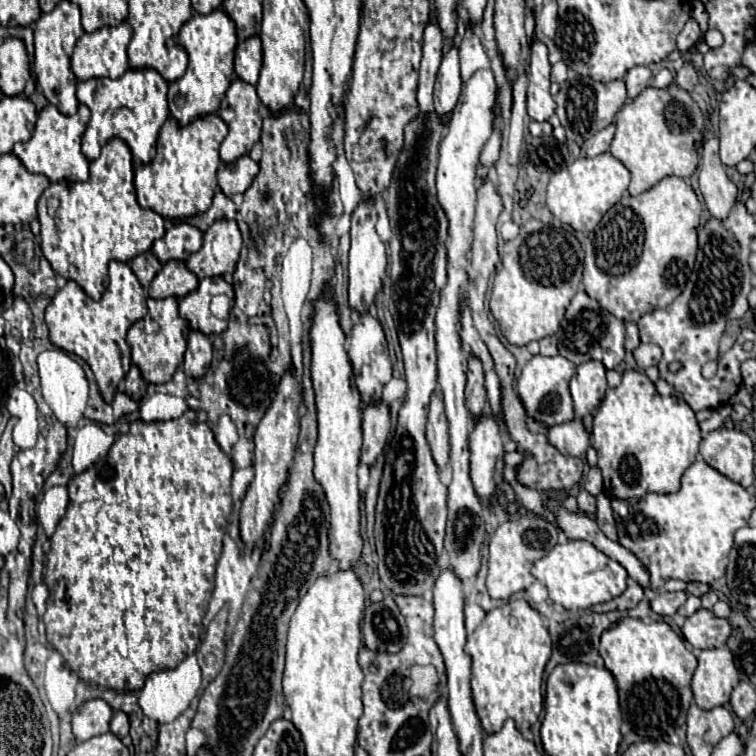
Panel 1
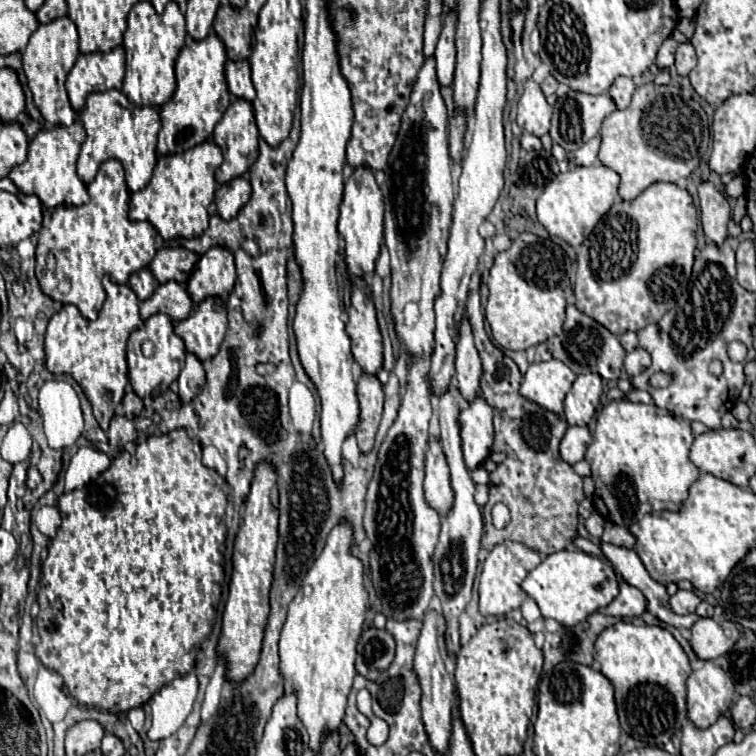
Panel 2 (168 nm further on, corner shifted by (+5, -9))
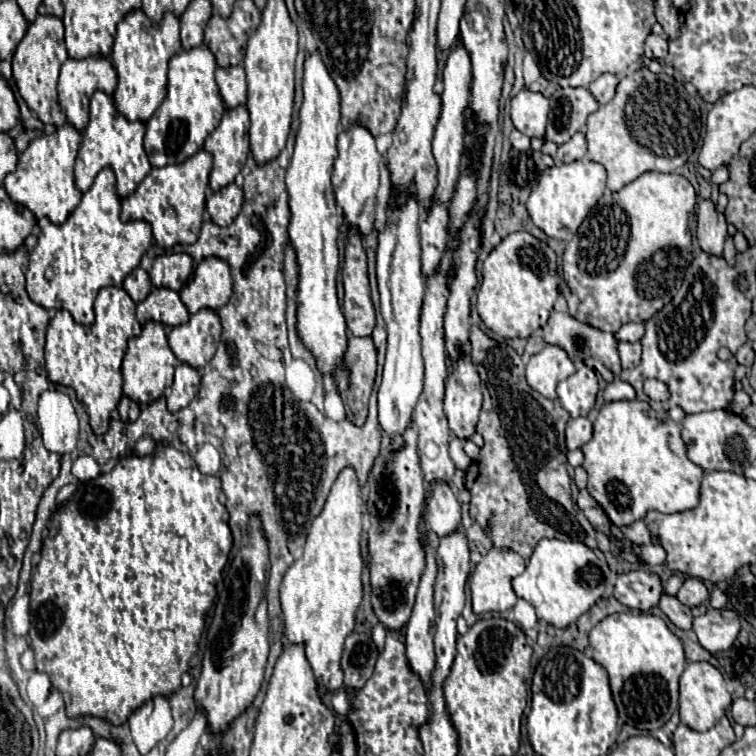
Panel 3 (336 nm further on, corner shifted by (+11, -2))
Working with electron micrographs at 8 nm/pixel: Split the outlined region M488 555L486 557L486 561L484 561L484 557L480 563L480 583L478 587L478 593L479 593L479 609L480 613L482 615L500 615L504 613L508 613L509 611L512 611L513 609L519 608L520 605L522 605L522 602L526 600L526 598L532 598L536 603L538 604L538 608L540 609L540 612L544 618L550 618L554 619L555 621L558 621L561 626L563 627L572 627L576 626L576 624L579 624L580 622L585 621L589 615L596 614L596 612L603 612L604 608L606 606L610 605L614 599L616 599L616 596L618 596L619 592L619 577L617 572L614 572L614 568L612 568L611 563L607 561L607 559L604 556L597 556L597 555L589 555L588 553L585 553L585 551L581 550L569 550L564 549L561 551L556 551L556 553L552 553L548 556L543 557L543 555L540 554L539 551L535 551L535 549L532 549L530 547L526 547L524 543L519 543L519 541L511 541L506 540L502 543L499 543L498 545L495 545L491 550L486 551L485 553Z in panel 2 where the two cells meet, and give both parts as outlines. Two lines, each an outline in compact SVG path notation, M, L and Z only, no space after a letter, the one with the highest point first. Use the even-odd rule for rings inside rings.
M506 540L495 545L491 550L486 551L488 555L486 561L484 557L480 563L480 583L478 587L479 593L479 609L482 615L500 615L508 613L513 609L519 608L522 602L529 598L529 595L522 590L521 583L526 575L534 570L537 565L543 561L543 555L539 551L535 551L530 547L526 547L524 543L519 541Z
M564 549L545 556L542 563L526 575L521 586L529 598L536 601L544 618L554 619L563 627L572 627L589 615L603 612L616 599L619 577L604 556Z

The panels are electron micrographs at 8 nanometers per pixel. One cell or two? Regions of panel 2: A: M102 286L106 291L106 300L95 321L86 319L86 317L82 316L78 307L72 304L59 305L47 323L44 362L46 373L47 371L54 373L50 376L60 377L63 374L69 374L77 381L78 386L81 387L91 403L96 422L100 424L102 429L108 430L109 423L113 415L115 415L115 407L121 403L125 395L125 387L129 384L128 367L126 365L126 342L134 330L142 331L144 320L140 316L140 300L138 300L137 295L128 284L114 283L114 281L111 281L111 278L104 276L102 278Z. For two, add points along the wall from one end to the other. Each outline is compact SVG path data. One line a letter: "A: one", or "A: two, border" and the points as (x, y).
A: one

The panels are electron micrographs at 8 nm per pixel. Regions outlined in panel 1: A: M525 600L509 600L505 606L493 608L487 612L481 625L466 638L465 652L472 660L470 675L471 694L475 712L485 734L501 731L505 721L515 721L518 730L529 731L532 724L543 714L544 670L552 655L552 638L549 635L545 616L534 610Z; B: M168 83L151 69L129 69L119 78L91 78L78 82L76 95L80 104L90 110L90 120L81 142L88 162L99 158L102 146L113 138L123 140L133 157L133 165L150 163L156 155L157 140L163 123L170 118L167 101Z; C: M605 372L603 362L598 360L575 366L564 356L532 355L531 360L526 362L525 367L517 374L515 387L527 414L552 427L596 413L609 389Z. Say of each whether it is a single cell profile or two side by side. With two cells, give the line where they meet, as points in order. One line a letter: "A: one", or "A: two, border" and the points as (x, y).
A: one
B: one
C: two, border (576, 366), (568, 384), (573, 412), (576, 418)

